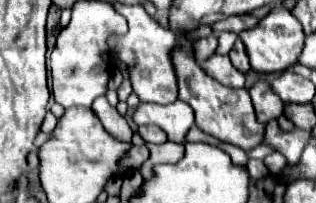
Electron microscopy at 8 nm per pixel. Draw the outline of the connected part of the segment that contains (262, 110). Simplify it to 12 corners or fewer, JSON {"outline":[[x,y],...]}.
{"outline":[[268,81],[248,89],[256,117],[268,123],[284,111]]}

